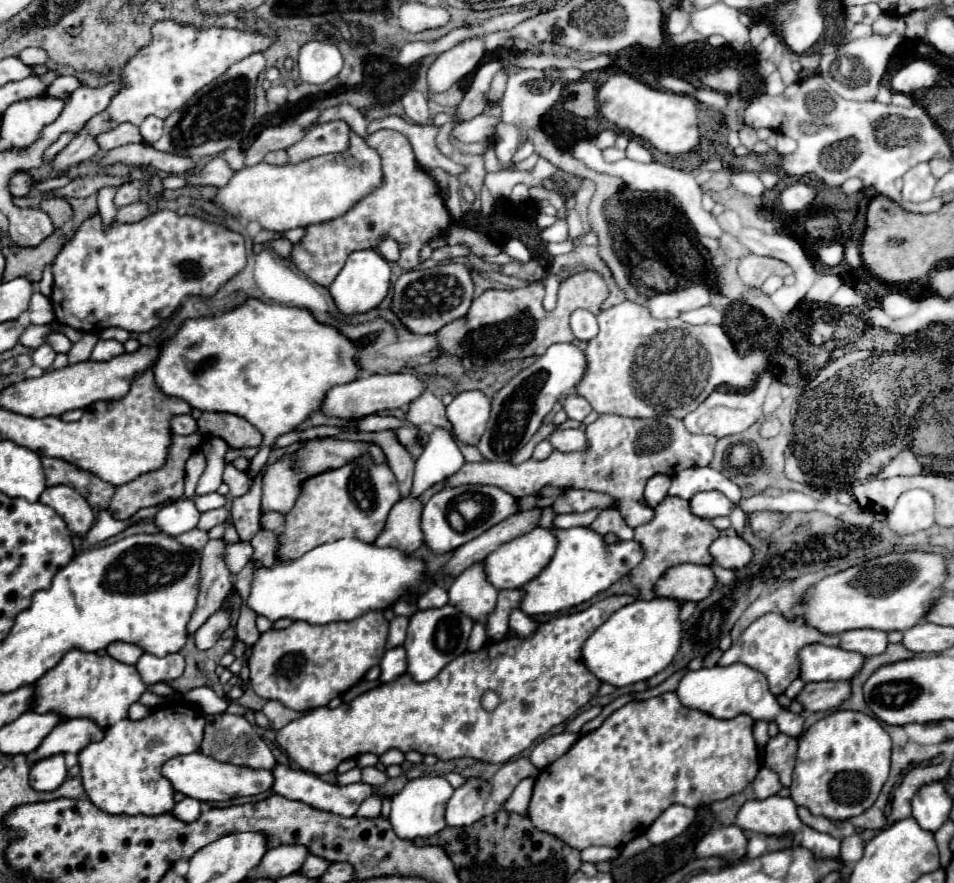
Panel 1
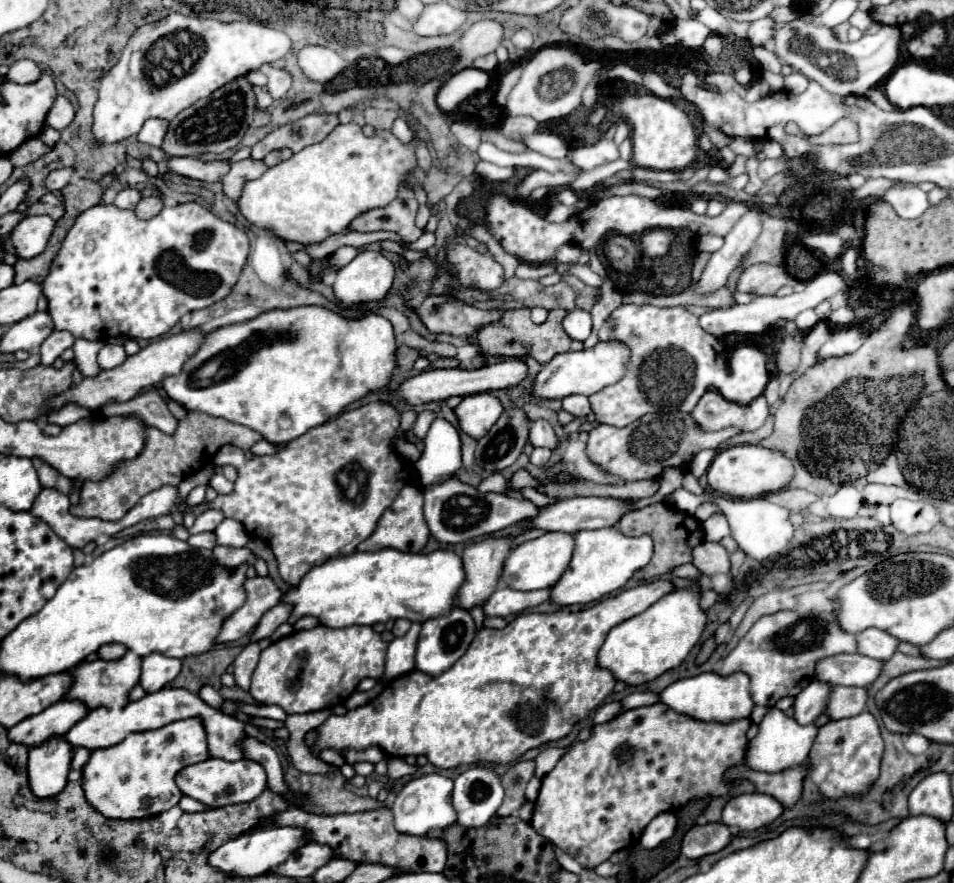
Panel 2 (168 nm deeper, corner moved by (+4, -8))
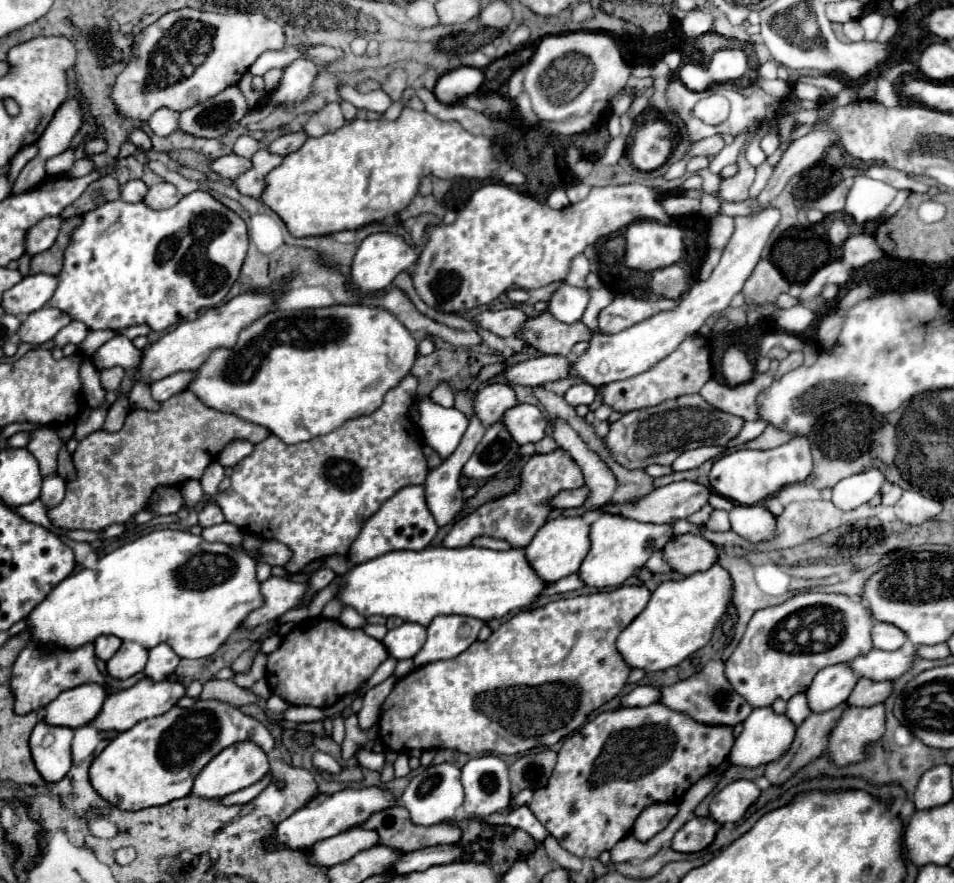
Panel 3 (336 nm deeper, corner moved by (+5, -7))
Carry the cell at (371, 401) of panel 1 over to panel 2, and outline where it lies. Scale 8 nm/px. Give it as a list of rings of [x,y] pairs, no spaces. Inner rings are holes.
[[[502,361],[496,365],[488,365],[482,369],[474,369],[474,371],[462,371],[462,369],[426,369],[422,373],[418,373],[416,377],[406,379],[396,395],[410,403],[410,405],[422,405],[422,403],[432,403],[432,401],[444,401],[452,395],[474,395],[474,393],[484,393],[484,391],[494,391],[494,389],[506,389],[506,387],[514,387],[518,385],[524,377],[526,377],[526,363],[524,361]]]

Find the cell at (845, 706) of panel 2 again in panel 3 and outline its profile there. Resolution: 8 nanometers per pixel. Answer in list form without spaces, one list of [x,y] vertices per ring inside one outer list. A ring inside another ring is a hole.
[[[861,678],[847,698],[849,706],[869,706],[877,702],[885,702],[893,692],[893,682],[875,682],[869,678]]]

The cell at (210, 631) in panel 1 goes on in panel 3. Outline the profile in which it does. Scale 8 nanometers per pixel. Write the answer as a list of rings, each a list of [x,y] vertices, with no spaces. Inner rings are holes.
[[[271,576],[261,584],[261,594],[265,596],[265,604],[247,616],[243,626],[255,628],[261,622],[279,620],[287,610],[297,608],[303,602],[307,590],[309,582],[291,582],[287,578]]]

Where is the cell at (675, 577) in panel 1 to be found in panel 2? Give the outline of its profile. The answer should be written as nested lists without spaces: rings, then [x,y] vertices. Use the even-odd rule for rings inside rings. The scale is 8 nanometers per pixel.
[[[656,579],[656,581],[652,581],[652,583],[638,585],[638,587],[634,587],[634,589],[626,589],[626,591],[622,591],[622,593],[618,593],[618,595],[606,597],[606,599],[598,601],[594,607],[588,607],[588,609],[584,609],[584,611],[576,611],[576,613],[558,611],[558,613],[544,613],[544,615],[542,615],[542,613],[524,613],[524,615],[518,615],[518,617],[516,617],[512,623],[508,623],[504,629],[488,629],[488,627],[484,627],[484,629],[476,635],[476,639],[472,641],[472,645],[470,645],[470,649],[464,653],[464,657],[460,657],[446,673],[442,673],[442,675],[438,675],[438,677],[434,677],[434,679],[430,679],[430,677],[426,677],[424,673],[410,671],[406,677],[398,677],[398,681],[390,681],[390,683],[384,687],[384,693],[380,693],[380,695],[378,695],[376,699],[372,699],[370,703],[366,703],[366,705],[362,705],[362,707],[356,707],[356,709],[352,709],[352,711],[346,711],[344,715],[330,715],[330,717],[316,729],[316,739],[314,739],[314,743],[310,745],[310,751],[318,757],[326,747],[328,747],[328,749],[334,749],[336,753],[342,753],[344,749],[364,751],[364,749],[376,745],[376,747],[384,749],[384,753],[390,755],[390,757],[392,757],[392,755],[394,755],[394,757],[406,757],[406,755],[416,755],[416,757],[418,757],[418,755],[424,755],[424,757],[428,757],[428,761],[430,761],[432,765],[436,765],[438,769],[452,769],[452,767],[458,767],[458,765],[478,765],[478,763],[508,765],[508,763],[516,761],[518,757],[522,757],[522,755],[524,755],[528,749],[532,749],[532,747],[540,747],[540,745],[544,745],[544,743],[558,741],[558,739],[566,737],[578,721],[586,719],[586,717],[606,699],[606,695],[612,693],[616,679],[612,677],[610,671],[598,669],[598,665],[596,665],[596,653],[598,653],[598,649],[600,649],[604,637],[608,635],[608,631],[610,631],[614,625],[618,625],[618,623],[622,623],[622,621],[626,621],[626,619],[630,619],[630,617],[634,617],[634,615],[646,611],[652,603],[656,603],[656,601],[662,599],[664,595],[672,593],[674,589],[676,589],[676,587],[674,587],[670,581],[666,581],[666,579]]]

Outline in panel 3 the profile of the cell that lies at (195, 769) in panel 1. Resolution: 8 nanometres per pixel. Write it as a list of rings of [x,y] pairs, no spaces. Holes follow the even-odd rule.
[[[251,740],[237,742],[229,748],[225,748],[221,754],[217,754],[197,776],[193,784],[193,794],[195,796],[213,796],[213,798],[223,798],[231,792],[243,790],[255,782],[259,782],[265,774],[269,772],[269,760],[265,752]]]

